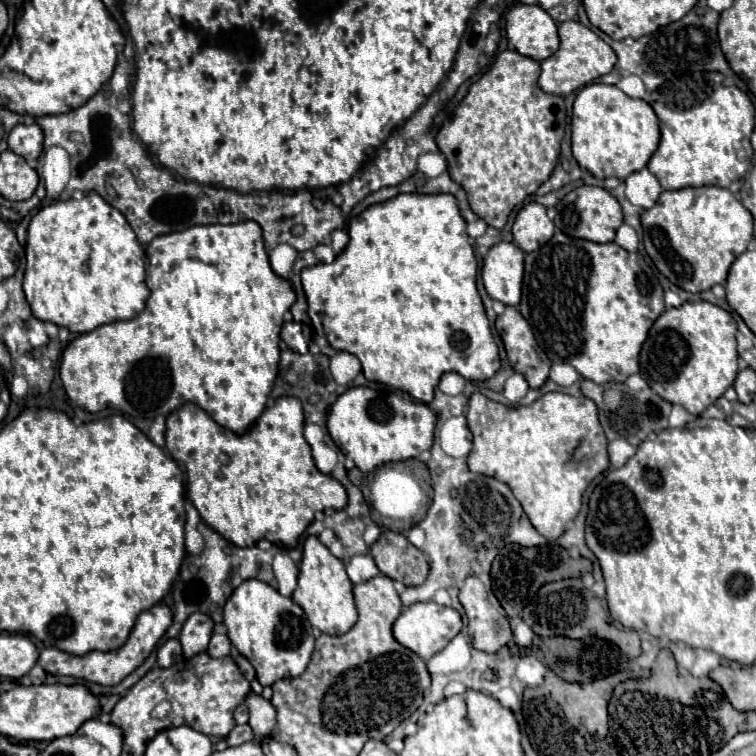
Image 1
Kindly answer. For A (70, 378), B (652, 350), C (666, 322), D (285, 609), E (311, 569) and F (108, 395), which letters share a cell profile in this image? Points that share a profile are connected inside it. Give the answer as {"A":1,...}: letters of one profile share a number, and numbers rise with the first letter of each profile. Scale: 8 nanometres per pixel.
{"A":1,"B":2,"C":2,"D":3,"E":4,"F":1}

